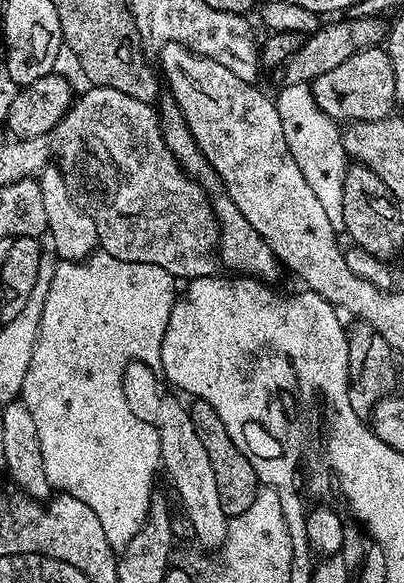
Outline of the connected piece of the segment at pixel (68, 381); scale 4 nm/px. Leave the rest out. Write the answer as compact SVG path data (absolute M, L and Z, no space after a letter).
M101 250L89 255L87 259L80 260L79 263L57 262L54 269L54 281L50 281L50 293L46 293L46 305L42 305L40 336L34 345L34 357L30 357L30 369L26 371L22 400L29 407L30 414L34 417L35 428L38 429L38 440L42 449L42 460L46 467L49 485L52 489L59 489L70 497L78 497L78 501L86 501L86 505L90 505L90 509L94 509L94 517L98 517L98 521L102 525L102 533L106 533L106 541L110 541L110 545L114 549L125 547L130 541L130 537L134 537L134 533L138 533L142 529L148 516L148 507L152 504L154 494L152 482L155 481L156 471L158 475L158 468L161 466L158 433L149 423L134 417L124 392L124 371L133 361L148 361L151 355L152 358L159 356L166 322L162 313L171 311L172 306L176 304L178 287L175 285L177 286L174 282L174 276L166 273L166 269L162 269L158 265L118 261L118 257L110 257L110 253Z

